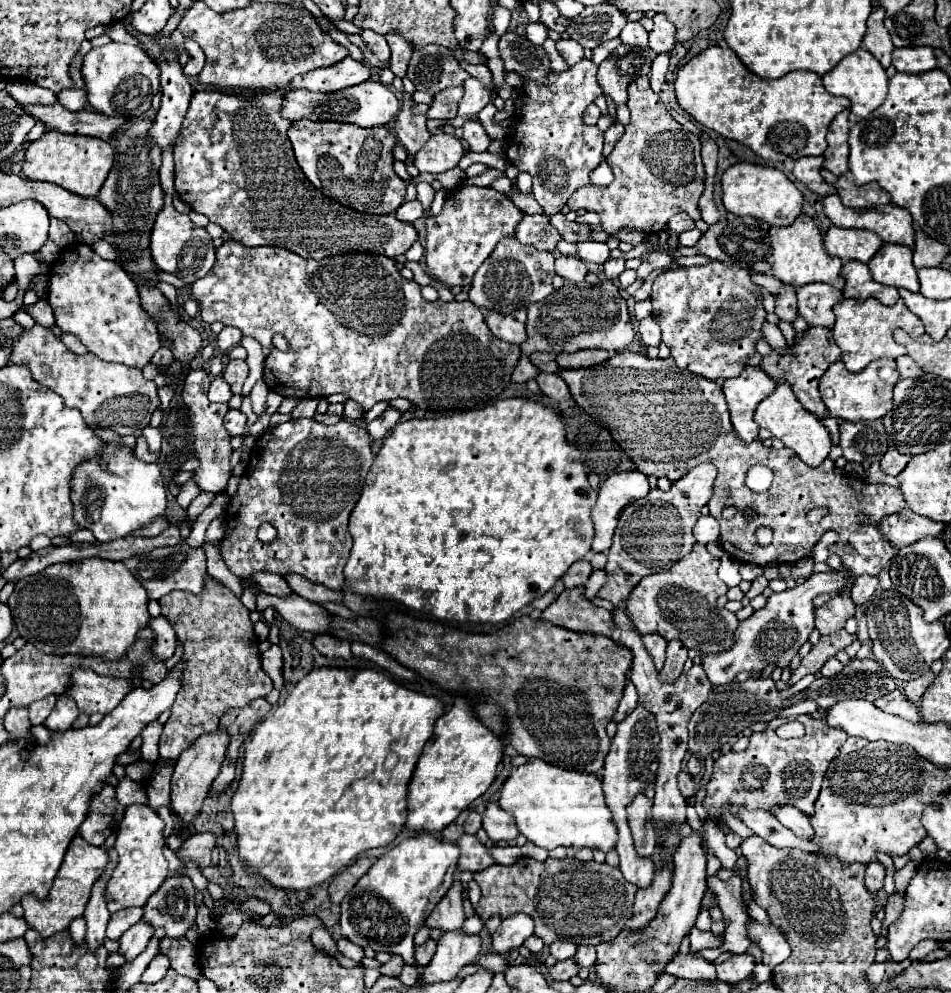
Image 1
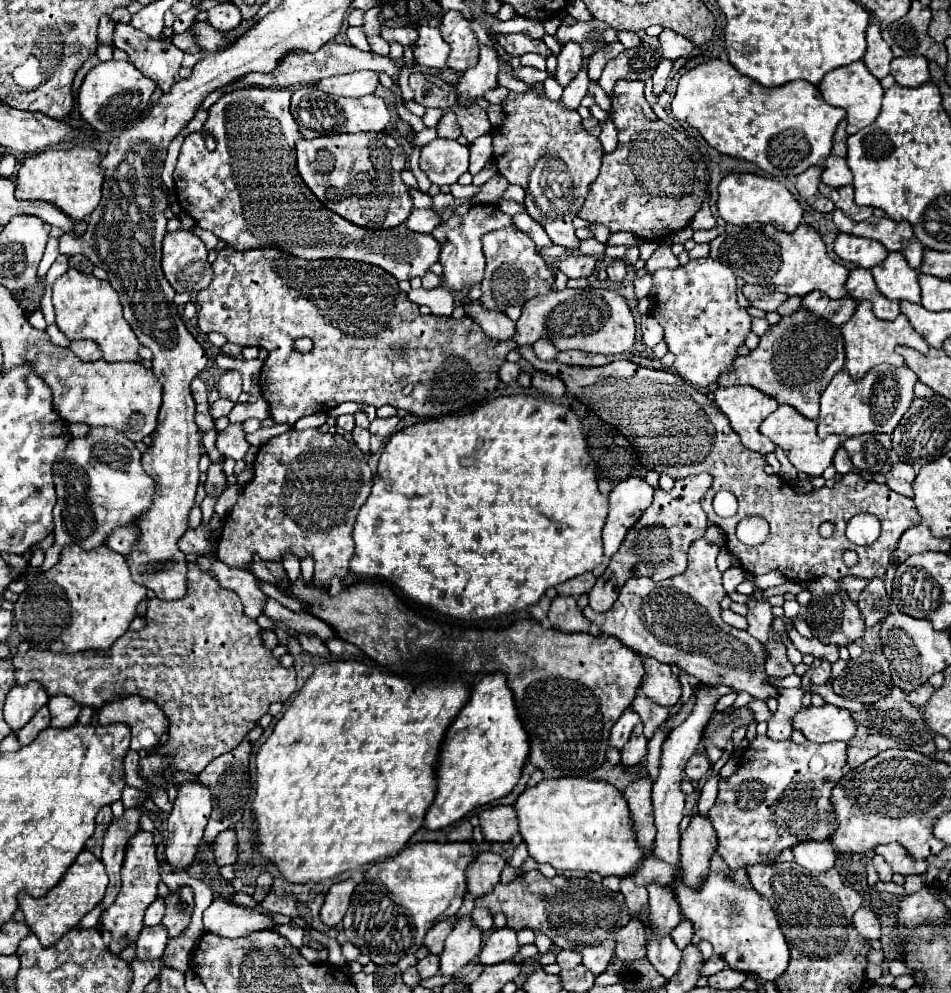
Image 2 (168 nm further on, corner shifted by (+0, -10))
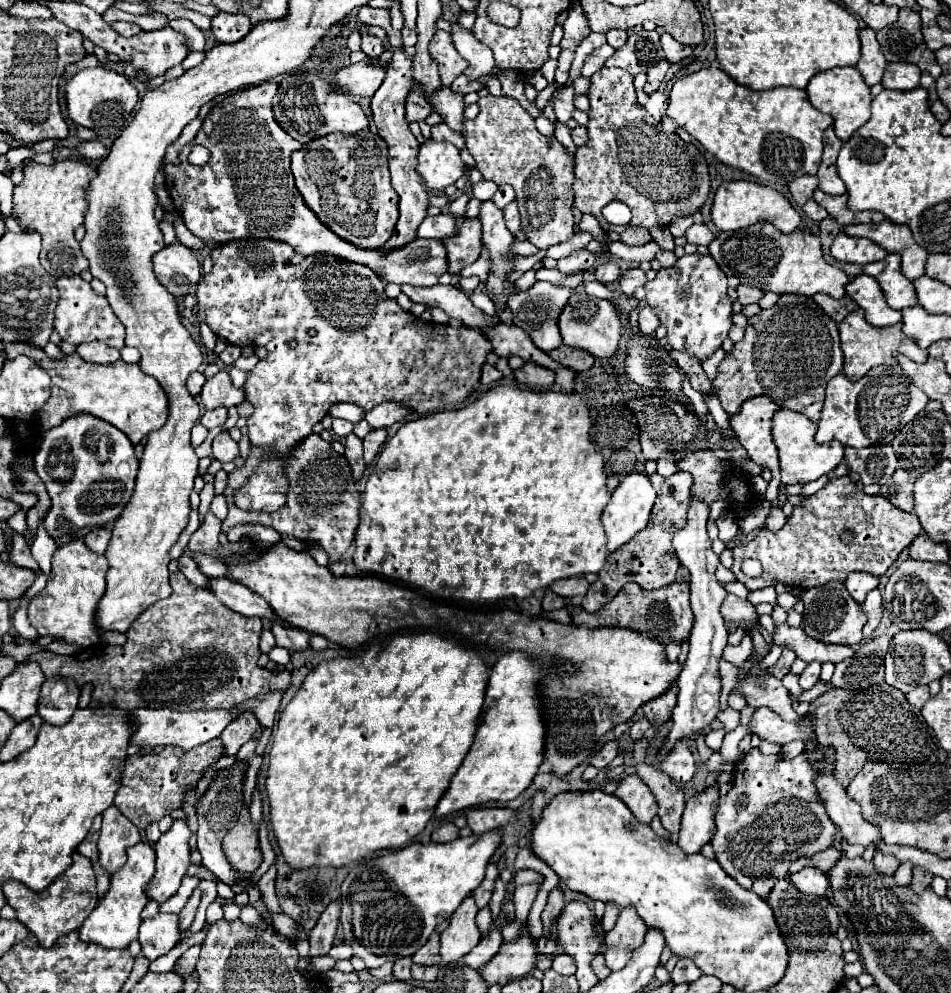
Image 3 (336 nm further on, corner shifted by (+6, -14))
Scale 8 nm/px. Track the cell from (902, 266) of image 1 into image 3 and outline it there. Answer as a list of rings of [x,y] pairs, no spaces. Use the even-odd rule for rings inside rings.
[[[888,253],[878,263],[868,263],[864,273],[874,277],[884,291],[884,297],[892,309],[906,309],[916,305],[916,293],[910,279],[906,279],[900,271],[900,255]]]

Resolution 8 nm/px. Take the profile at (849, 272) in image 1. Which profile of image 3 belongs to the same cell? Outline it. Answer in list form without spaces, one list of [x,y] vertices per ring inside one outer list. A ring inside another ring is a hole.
[[[862,273],[862,275],[854,277],[846,285],[846,295],[850,295],[864,309],[866,321],[874,327],[896,325],[902,319],[900,311],[888,307],[878,281],[874,281],[870,275]]]

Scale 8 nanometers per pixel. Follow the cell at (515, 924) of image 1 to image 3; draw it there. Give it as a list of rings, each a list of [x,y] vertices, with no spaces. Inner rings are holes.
[[[498,929],[488,931],[480,943],[464,957],[464,963],[468,963],[472,969],[482,969],[502,947],[502,935]]]

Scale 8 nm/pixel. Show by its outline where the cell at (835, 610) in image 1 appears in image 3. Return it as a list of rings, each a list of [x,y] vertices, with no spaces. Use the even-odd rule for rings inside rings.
[[[830,581],[812,589],[800,589],[798,597],[804,601],[802,629],[812,639],[830,645],[858,645],[862,641],[862,627],[866,623],[866,615],[860,611],[860,605],[850,597],[844,583]]]

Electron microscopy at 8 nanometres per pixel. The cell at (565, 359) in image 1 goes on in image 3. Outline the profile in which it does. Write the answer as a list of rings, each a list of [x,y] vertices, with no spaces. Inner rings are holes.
[[[560,345],[558,349],[550,351],[548,353],[554,361],[574,369],[574,371],[588,371],[592,365],[594,365],[594,357],[588,355],[586,351],[582,349],[574,349],[574,347],[566,347],[566,345]]]

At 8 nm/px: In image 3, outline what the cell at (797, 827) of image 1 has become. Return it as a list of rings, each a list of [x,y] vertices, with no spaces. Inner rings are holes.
[[[808,865],[802,871],[792,873],[790,879],[794,879],[794,885],[804,893],[812,893],[812,895],[818,895],[818,897],[824,897],[828,893],[826,875],[816,867]]]

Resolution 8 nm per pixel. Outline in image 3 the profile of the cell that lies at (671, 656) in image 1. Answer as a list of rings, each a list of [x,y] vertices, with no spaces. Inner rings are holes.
[[[648,739],[634,741],[634,769],[652,789],[652,793],[660,805],[658,817],[660,817],[664,829],[668,829],[672,835],[678,835],[680,817],[682,817],[682,811],[686,805],[684,791],[678,785],[674,785],[674,781],[666,773],[648,765],[646,755],[648,755]]]

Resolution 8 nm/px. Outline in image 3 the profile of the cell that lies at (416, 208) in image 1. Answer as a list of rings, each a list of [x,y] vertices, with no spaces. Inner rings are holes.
[[[436,215],[426,217],[418,227],[418,237],[422,239],[444,239],[456,233],[456,219],[452,215]]]

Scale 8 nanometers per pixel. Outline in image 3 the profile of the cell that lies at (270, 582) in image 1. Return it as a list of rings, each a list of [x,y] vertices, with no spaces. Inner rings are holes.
[[[182,555],[180,557],[180,571],[186,575],[186,579],[190,581],[190,583],[194,583],[196,587],[208,587],[208,577],[200,571],[200,567],[196,565],[196,561],[190,557],[190,555]]]

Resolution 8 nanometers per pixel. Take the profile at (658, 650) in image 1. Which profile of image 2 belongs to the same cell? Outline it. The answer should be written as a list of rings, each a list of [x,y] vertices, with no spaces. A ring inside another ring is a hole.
[[[644,659],[644,665],[646,677],[642,683],[642,691],[646,693],[646,697],[662,707],[674,707],[682,695],[682,685],[672,673],[670,665],[656,659]]]

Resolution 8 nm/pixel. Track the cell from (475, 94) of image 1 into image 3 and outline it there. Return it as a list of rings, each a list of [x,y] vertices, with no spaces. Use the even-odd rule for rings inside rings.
[[[454,25],[452,41],[454,41],[454,47],[458,49],[458,53],[470,63],[470,67],[464,71],[464,75],[470,81],[478,81],[480,77],[486,77],[494,71],[496,63],[494,63],[492,51],[484,43],[480,43],[472,35],[472,31],[468,31],[460,25]]]

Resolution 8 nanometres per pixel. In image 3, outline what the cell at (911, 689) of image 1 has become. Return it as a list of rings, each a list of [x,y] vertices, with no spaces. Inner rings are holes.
[[[922,685],[922,687],[916,687],[916,689],[912,689],[908,695],[906,695],[906,699],[910,701],[910,705],[912,707],[922,707],[928,699],[930,699],[930,691],[928,691],[928,687],[926,685]]]

